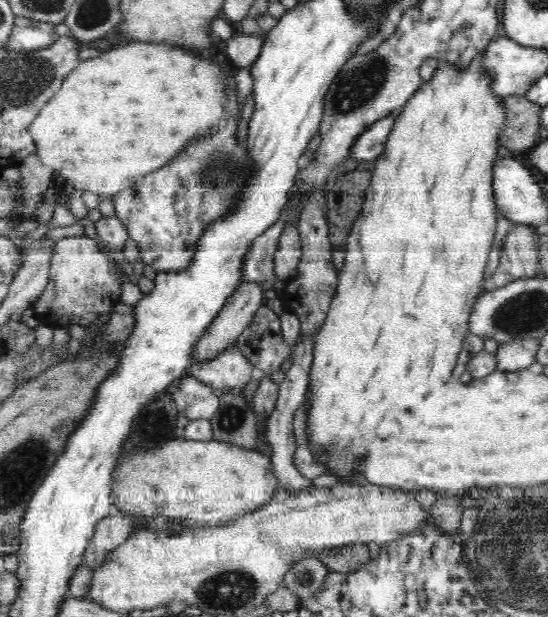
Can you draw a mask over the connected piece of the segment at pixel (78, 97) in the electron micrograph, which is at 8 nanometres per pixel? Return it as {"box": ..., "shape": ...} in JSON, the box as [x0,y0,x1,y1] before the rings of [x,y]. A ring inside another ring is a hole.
{"box":[27,42,223,195],"shape":[[[135,42],[133,45],[123,43],[117,48],[103,51],[94,59],[80,61],[79,65],[76,65],[76,69],[67,75],[66,81],[59,87],[58,93],[50,98],[50,101],[39,110],[40,115],[36,114],[36,117],[27,126],[28,134],[35,145],[35,155],[38,155],[42,164],[56,169],[58,175],[62,175],[66,181],[72,181],[74,189],[92,191],[92,193],[108,193],[108,195],[120,193],[122,189],[130,189],[130,185],[134,187],[134,181],[142,181],[142,177],[146,177],[148,173],[154,173],[154,169],[160,169],[162,165],[166,165],[166,161],[170,161],[170,157],[174,157],[174,153],[182,153],[182,145],[186,145],[186,141],[190,141],[190,137],[194,137],[194,133],[202,133],[202,129],[206,129],[206,125],[214,125],[214,121],[218,121],[218,117],[222,117],[223,84],[219,83],[222,73],[221,66],[217,63],[199,58],[187,50],[174,49],[174,46],[168,45],[146,45],[145,42]]]}

